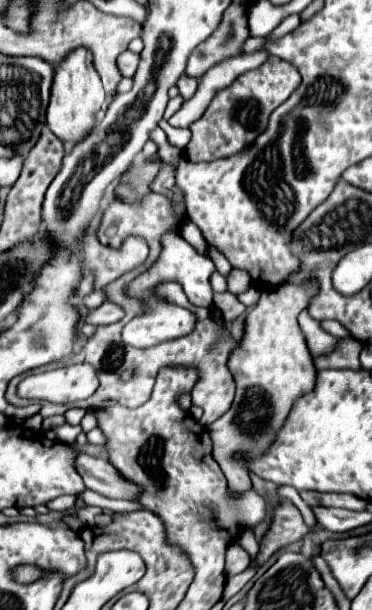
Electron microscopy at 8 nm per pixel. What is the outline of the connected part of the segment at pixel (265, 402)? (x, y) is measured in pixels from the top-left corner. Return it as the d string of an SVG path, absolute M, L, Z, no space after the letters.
M277 285L263 291L259 303L245 317L239 345L229 355L227 367L237 383L237 395L231 409L211 425L209 435L213 439L213 457L235 495L249 491L251 481L245 465L235 463L231 455L263 453L267 443L271 443L273 435L281 429L293 401L313 389L317 371L307 341L297 325L297 315L309 305L315 293L317 289L313 285Z

